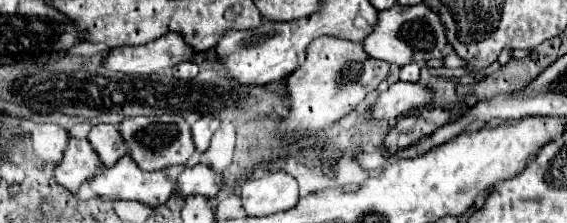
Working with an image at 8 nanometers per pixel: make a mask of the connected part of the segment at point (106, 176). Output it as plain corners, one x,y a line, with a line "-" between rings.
123,156
115,166
97,178
89,180
89,186
97,196
135,200
149,206
165,204
177,190
175,182
163,172
143,172
135,166
131,156

